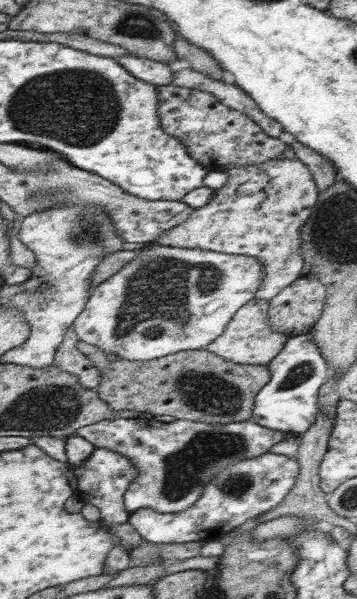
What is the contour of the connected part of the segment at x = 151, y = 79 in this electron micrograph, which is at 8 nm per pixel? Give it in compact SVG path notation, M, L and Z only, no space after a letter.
M136 55L120 56L117 61L139 79L156 86L168 85L174 77L174 66L170 64L140 58Z

